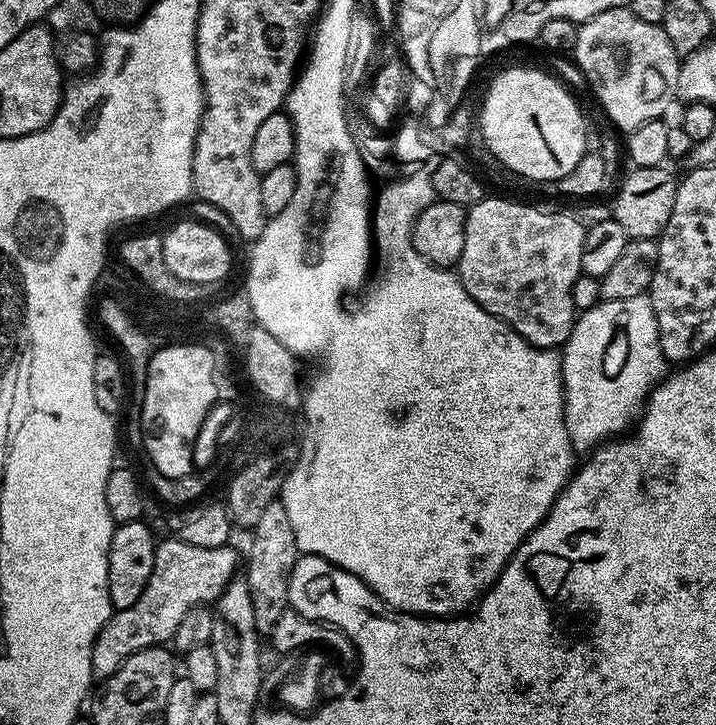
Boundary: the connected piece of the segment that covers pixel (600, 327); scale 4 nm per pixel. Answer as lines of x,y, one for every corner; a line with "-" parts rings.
647,295
605,300
581,311
572,325
568,341
562,345
562,367
564,421
573,449
587,454
627,433
643,413
648,393
666,375
652,301

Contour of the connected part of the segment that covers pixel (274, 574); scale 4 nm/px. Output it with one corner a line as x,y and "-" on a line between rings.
274,502
262,510
261,517
252,529
252,549
246,552
246,579
250,586
250,602
254,602
254,622
262,634
271,634
274,622
289,611
288,587
290,574
296,565
298,549
294,538
294,526
290,526
290,514
286,514
283,503

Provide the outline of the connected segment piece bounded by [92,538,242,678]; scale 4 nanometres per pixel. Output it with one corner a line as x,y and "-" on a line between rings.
179,538
173,540
161,539
156,545
154,570
134,606
113,611
112,616
106,621
96,640
92,643
92,674
96,678
112,676
138,650
164,646
175,637
178,626
182,626
182,618
190,614
190,610
197,606
211,605
220,595
222,590
237,575
236,567
241,567
242,556
232,549
231,543
223,544
217,548
210,546
190,546
190,542

